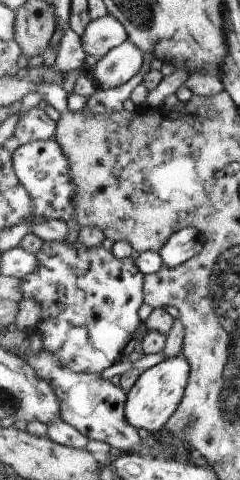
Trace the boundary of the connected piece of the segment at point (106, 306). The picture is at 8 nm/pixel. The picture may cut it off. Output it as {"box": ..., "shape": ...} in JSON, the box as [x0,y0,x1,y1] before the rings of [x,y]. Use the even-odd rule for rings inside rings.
{"box":[22,241,145,374],"shape":[[[78,241],[74,245],[68,245],[68,242],[56,242],[56,243],[44,243],[44,248],[37,254],[39,259],[39,269],[36,273],[25,277],[22,281],[25,298],[34,298],[38,303],[41,303],[43,307],[43,318],[38,324],[37,331],[40,331],[41,339],[43,341],[43,349],[53,353],[65,366],[69,366],[73,370],[79,372],[101,374],[108,367],[113,364],[117,364],[121,361],[123,349],[125,345],[135,337],[135,332],[139,329],[139,325],[142,324],[139,321],[139,309],[145,302],[144,295],[144,275],[139,271],[139,267],[131,261],[131,259],[121,260],[116,257],[113,250],[107,251],[105,247],[100,246],[99,248],[89,248],[82,245],[82,242]]]}

